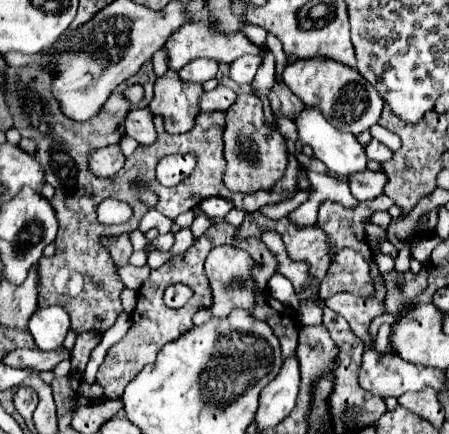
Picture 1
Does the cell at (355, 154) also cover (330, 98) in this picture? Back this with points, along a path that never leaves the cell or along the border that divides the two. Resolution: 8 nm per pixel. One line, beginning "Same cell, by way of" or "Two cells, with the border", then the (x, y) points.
Two cells, with the border (305, 109), (319, 109), (319, 112), (322, 112), (322, 115), (329, 124), (332, 124), (340, 131), (351, 133), (357, 137)

